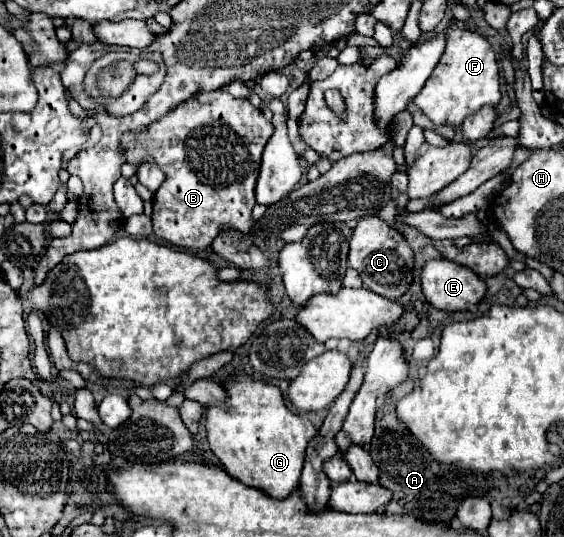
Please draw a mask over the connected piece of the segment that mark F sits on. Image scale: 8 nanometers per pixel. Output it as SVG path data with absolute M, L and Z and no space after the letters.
M450 30L442 60L426 80L424 90L414 98L414 104L436 124L462 124L468 114L474 114L484 104L496 106L500 102L500 70L496 52L490 42L468 30Z

